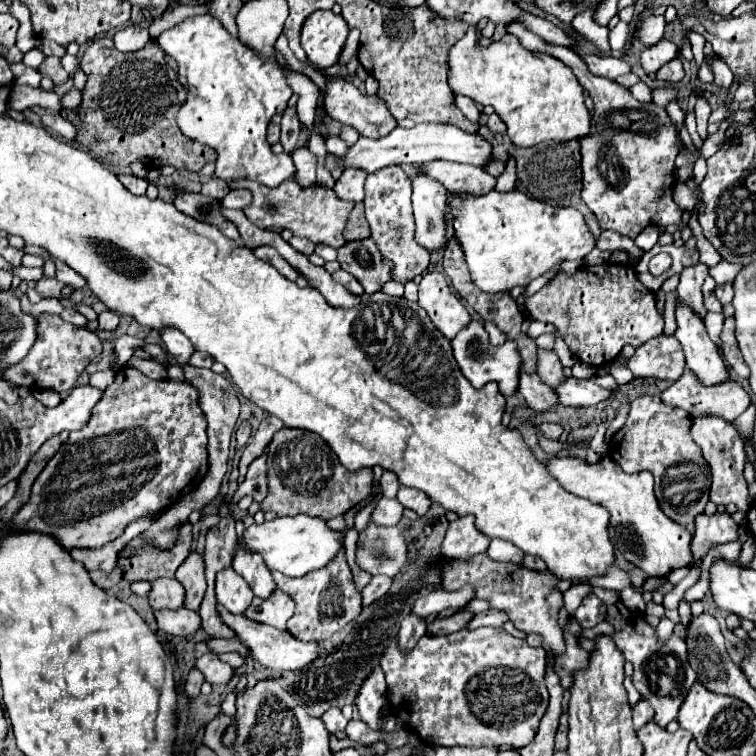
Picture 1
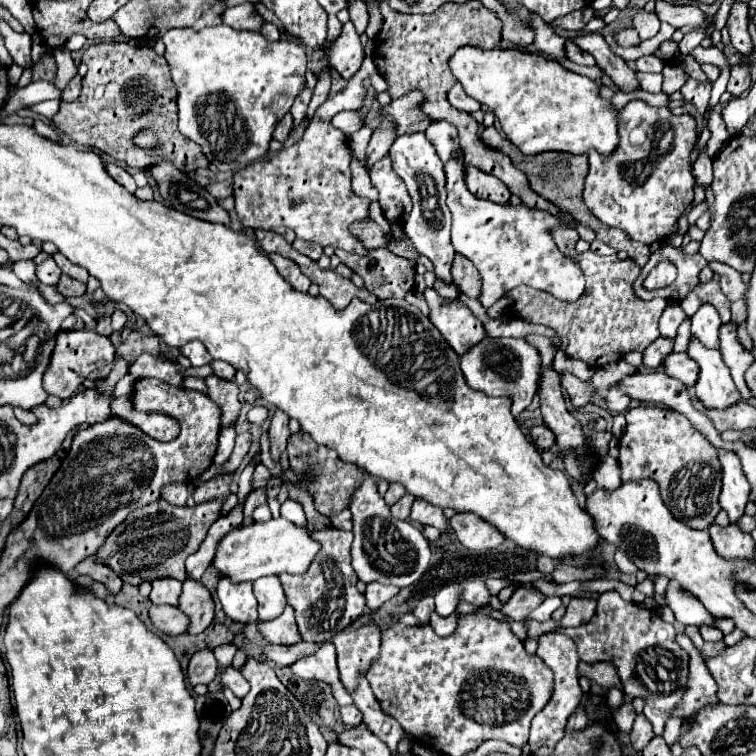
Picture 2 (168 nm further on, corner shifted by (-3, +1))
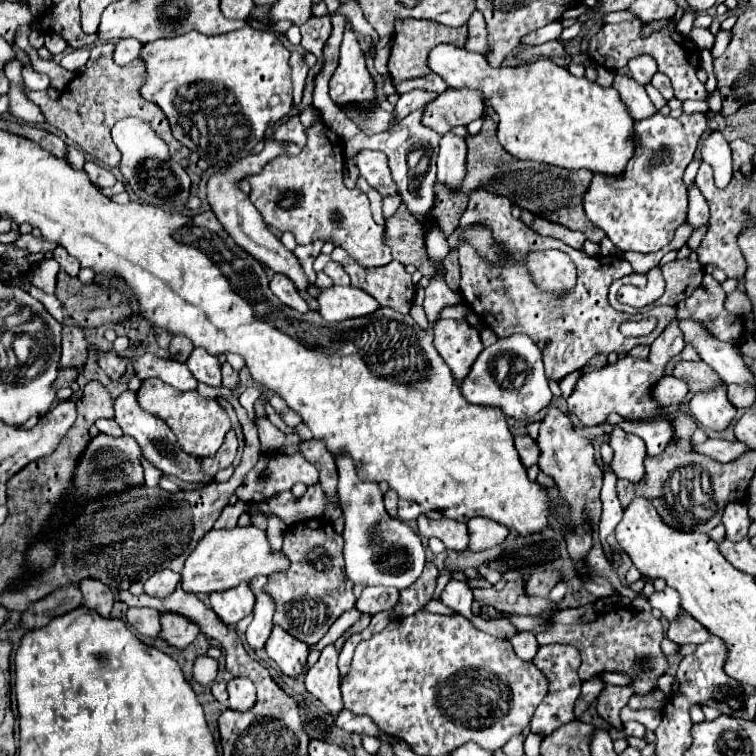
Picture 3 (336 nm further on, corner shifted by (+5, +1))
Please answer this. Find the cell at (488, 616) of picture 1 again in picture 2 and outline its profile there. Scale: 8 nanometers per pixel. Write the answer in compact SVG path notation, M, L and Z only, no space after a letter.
M520 587L514 591L510 601L504 605L502 613L510 615L514 621L524 621L528 617L528 613L532 613L544 599L546 597L538 589Z

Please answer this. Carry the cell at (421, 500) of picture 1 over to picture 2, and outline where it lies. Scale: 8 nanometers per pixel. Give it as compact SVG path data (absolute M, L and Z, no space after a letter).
M416 499L414 501L410 519L414 523L420 523L420 525L432 525L438 531L446 531L450 527L450 521L448 521L448 517L444 517L442 509L440 507L434 507L434 505L430 505L430 503L422 501L422 499Z

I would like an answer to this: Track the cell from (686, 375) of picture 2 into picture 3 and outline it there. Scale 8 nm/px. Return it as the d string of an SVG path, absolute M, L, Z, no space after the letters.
M680 361L680 363L676 363L674 377L682 379L690 387L690 393L708 391L716 383L722 381L704 361Z

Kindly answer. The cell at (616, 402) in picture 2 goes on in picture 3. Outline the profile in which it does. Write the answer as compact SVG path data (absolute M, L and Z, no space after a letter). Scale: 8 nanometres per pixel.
M670 321L666 331L650 345L648 361L624 357L618 359L616 365L606 365L598 371L584 373L578 379L570 397L566 399L568 411L576 415L582 425L598 425L606 421L610 413L618 413L624 419L646 419L660 413L660 405L656 405L650 399L650 389L652 383L656 383L656 379L664 375L664 365L670 361L670 357L678 355L682 347L684 347L684 339L682 339L682 331L678 329L678 321Z

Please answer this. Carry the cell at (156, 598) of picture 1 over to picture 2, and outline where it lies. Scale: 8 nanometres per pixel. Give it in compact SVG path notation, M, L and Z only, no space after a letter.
M156 579L152 581L150 601L154 605L178 605L182 593L182 581L178 579Z

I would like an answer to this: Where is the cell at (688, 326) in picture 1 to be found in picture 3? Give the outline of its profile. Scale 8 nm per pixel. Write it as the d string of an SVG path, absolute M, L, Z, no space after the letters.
M718 383L710 391L700 391L690 399L688 407L690 407L692 415L704 427L714 429L714 431L722 431L728 425L732 425L738 409L728 401L726 391L728 391L728 385Z

